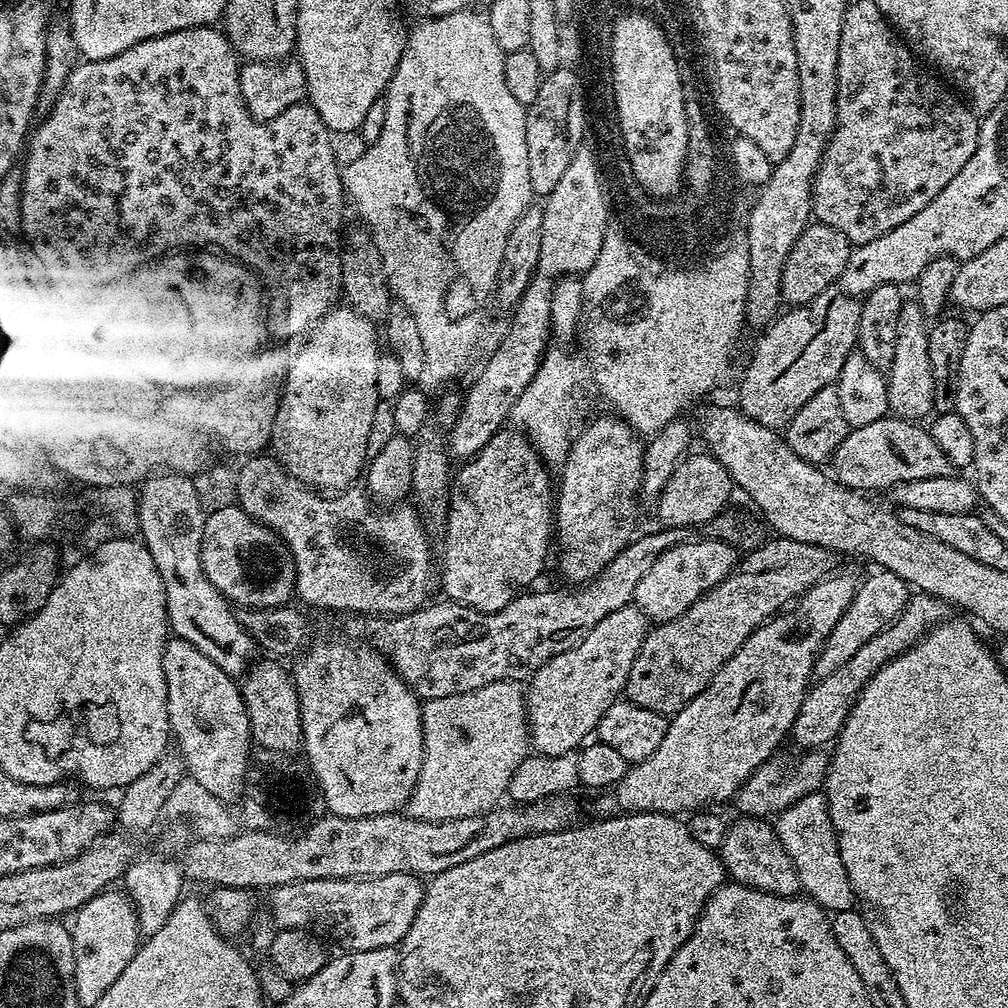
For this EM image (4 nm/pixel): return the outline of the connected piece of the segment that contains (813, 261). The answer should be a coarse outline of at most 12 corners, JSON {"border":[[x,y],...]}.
{"border":[[809,223],[782,270],[788,306],[809,304],[846,270],[853,247]]}

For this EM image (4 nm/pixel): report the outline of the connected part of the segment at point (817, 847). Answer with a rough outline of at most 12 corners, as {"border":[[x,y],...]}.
{"border":[[827,795],[775,817],[807,899],[853,908]]}

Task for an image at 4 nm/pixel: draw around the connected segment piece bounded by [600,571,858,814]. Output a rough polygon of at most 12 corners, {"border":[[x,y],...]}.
{"border":[[858,587],[755,628],[600,804],[691,814],[791,733]]}

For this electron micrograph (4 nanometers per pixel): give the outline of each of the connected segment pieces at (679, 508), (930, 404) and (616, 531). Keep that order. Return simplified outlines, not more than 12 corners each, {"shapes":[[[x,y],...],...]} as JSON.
{"shapes":[[[689,454],[660,491],[660,524],[695,529],[734,485],[711,454]],[[906,302],[888,410],[913,422],[934,412],[929,317]],[[573,435],[554,492],[560,572],[593,580],[638,532],[645,441]]]}

